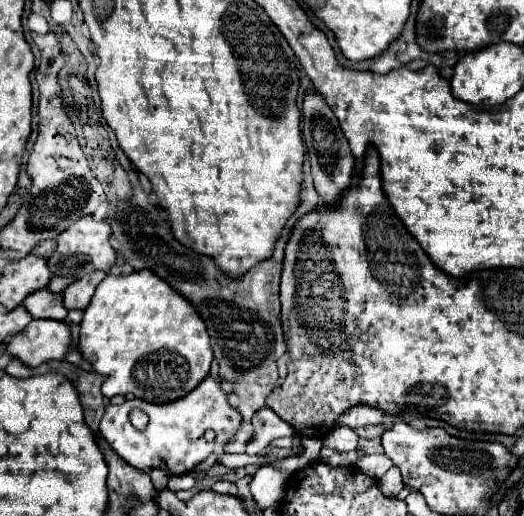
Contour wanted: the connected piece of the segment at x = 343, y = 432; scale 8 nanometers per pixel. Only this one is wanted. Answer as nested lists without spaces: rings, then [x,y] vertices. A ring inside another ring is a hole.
[[[337,427],[329,433],[329,441],[335,449],[339,451],[349,451],[357,449],[357,435],[349,427]]]

